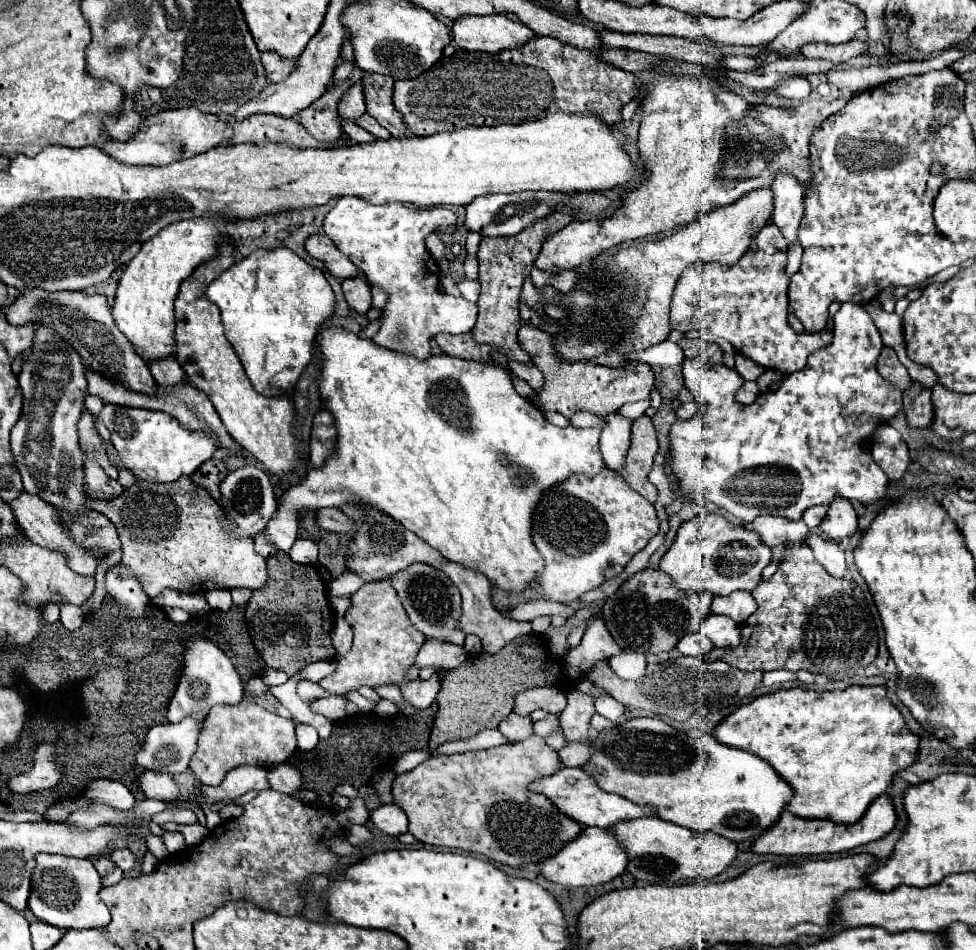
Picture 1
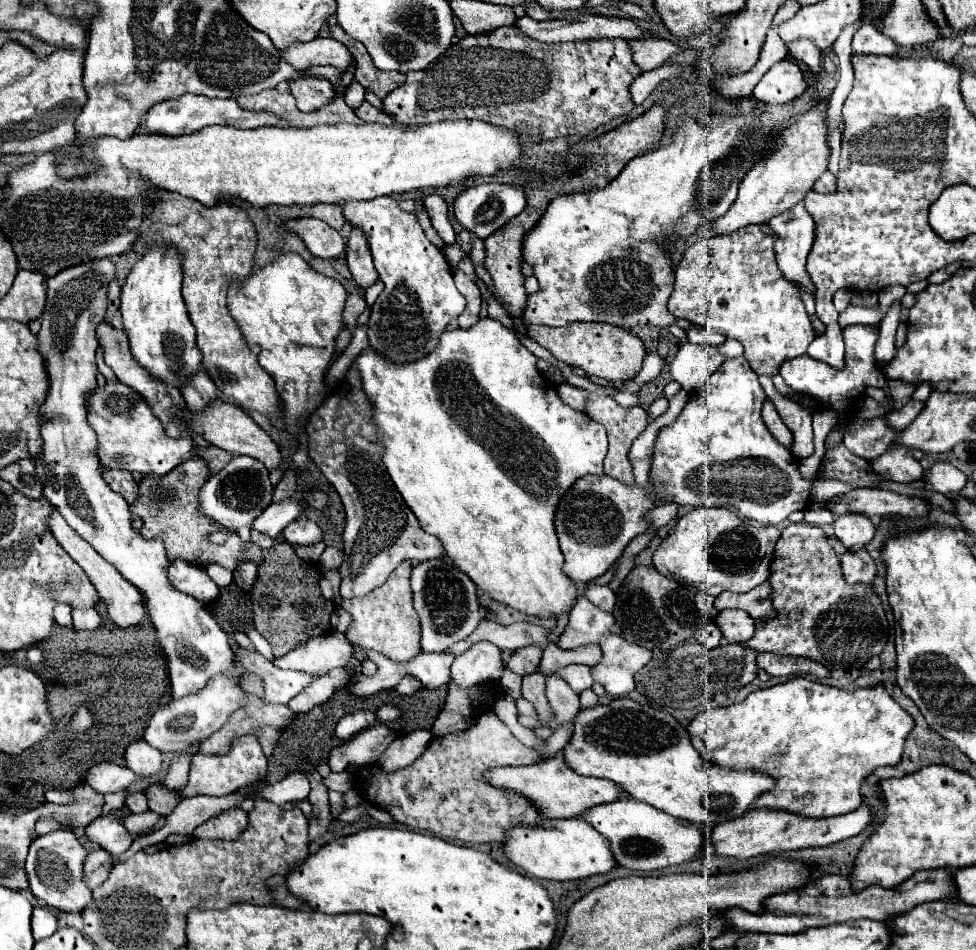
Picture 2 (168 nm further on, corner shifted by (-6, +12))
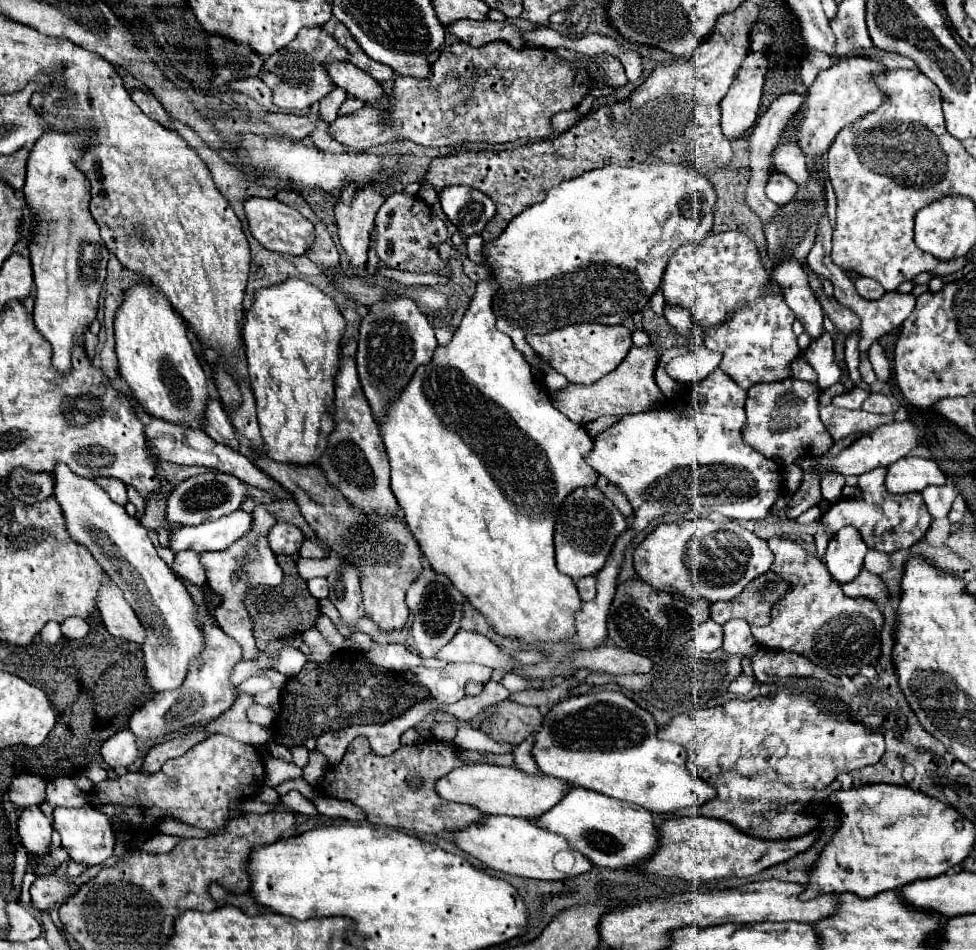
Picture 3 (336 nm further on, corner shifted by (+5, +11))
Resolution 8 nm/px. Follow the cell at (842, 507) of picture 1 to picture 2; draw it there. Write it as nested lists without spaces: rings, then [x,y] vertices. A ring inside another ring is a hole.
[[[848,514],[838,516],[832,526],[834,526],[836,538],[850,552],[856,552],[864,548],[866,544],[870,544],[870,540],[874,538],[874,530],[876,530],[868,516],[848,516]]]

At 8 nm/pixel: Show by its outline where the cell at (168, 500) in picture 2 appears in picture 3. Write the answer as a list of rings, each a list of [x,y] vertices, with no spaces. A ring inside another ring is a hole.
[[[155,491],[155,493],[151,493],[151,497],[147,497],[145,513],[139,517],[139,523],[143,527],[147,527],[149,531],[159,533],[159,529],[165,529],[171,533],[171,529],[183,527],[183,525],[169,525],[169,521],[165,521],[165,501],[167,501],[169,493],[171,491]]]

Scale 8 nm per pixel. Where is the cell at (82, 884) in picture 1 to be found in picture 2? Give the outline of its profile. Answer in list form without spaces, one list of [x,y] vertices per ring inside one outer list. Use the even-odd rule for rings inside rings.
[[[54,830],[46,836],[36,838],[30,844],[26,858],[28,888],[38,900],[44,900],[48,906],[64,912],[82,912],[92,902],[92,892],[82,882],[82,864],[86,860],[86,854],[88,850],[78,842],[72,830]]]

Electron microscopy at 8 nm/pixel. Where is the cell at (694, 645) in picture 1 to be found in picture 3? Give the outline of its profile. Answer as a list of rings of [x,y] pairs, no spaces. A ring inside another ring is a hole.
[[[711,619],[705,621],[699,629],[695,629],[692,641],[695,648],[699,649],[702,653],[711,653],[715,649],[719,649],[721,647],[721,641],[723,641],[721,625],[717,625]]]

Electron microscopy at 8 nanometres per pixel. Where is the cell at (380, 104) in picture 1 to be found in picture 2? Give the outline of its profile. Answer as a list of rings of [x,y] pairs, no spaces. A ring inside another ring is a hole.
[[[338,24],[330,26],[330,36],[336,38],[338,42],[342,42],[352,52],[352,56],[356,58],[356,64],[358,64],[354,78],[366,90],[372,90],[378,98],[384,98],[388,92],[392,92],[394,88],[398,88],[406,82],[406,74],[402,74],[402,72],[382,72],[382,70],[378,70],[372,64],[372,58],[368,56],[368,50],[358,40],[350,38]]]

